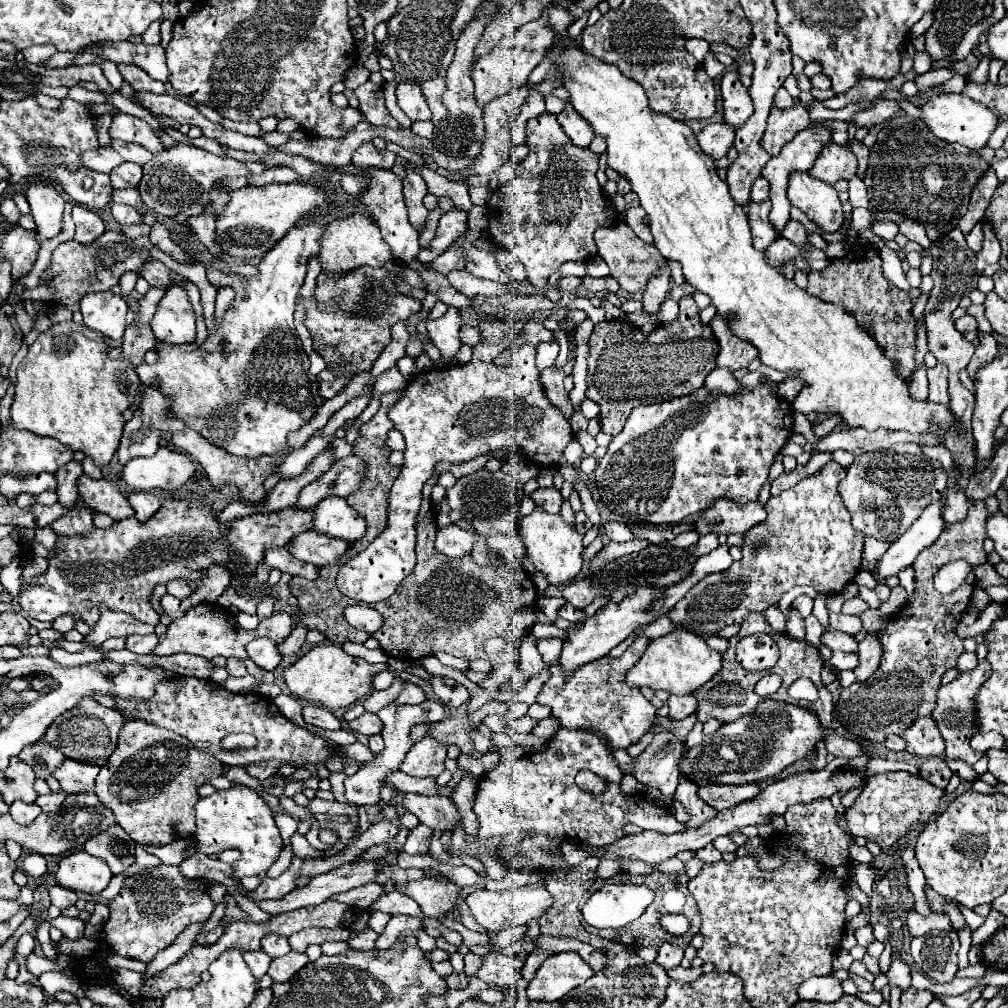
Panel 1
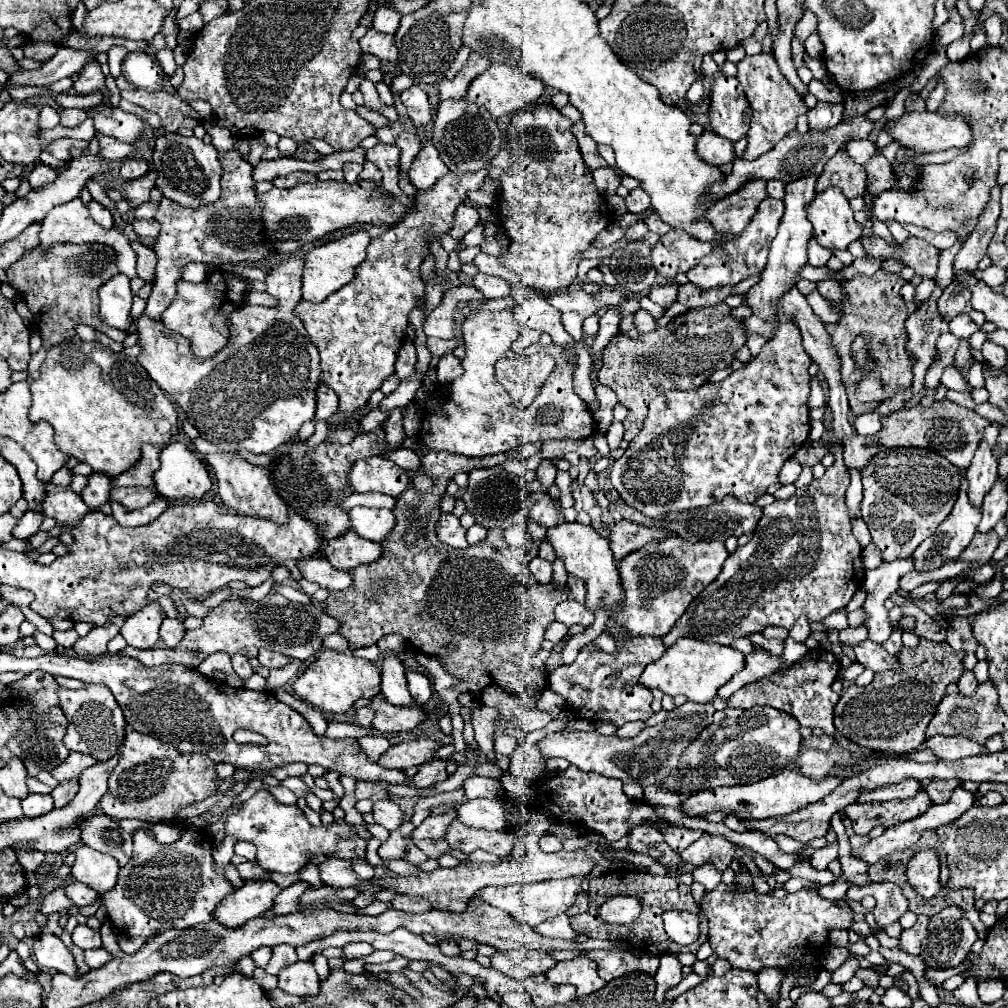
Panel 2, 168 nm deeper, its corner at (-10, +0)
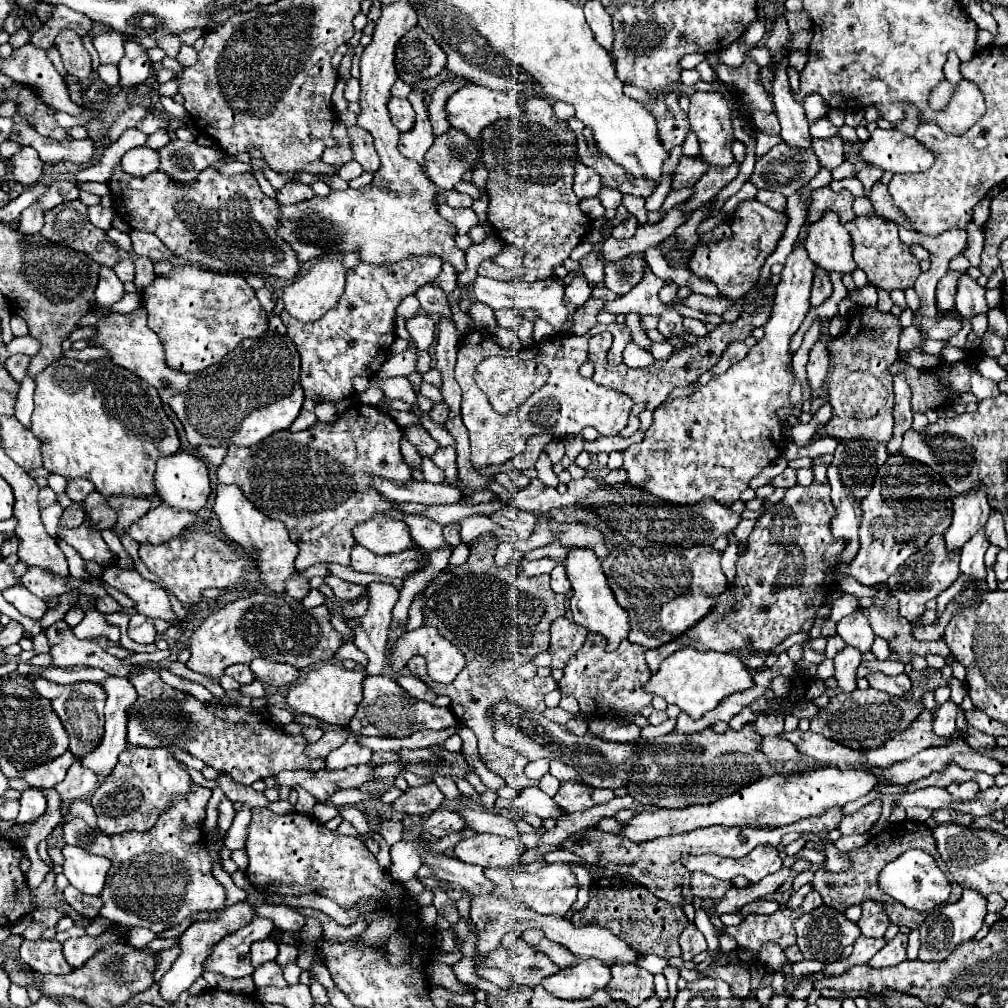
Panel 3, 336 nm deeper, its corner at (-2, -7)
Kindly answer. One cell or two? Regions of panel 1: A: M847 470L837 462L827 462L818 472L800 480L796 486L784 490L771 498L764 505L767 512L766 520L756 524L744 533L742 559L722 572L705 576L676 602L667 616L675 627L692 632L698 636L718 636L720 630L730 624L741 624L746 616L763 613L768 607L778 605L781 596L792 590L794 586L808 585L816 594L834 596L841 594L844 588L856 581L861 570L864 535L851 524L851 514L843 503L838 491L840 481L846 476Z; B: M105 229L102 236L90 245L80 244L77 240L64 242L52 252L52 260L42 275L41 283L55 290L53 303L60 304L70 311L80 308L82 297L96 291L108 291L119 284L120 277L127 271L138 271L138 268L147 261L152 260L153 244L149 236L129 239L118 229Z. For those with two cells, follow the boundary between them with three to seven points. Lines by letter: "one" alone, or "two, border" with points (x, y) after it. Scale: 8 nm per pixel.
A: one
B: one

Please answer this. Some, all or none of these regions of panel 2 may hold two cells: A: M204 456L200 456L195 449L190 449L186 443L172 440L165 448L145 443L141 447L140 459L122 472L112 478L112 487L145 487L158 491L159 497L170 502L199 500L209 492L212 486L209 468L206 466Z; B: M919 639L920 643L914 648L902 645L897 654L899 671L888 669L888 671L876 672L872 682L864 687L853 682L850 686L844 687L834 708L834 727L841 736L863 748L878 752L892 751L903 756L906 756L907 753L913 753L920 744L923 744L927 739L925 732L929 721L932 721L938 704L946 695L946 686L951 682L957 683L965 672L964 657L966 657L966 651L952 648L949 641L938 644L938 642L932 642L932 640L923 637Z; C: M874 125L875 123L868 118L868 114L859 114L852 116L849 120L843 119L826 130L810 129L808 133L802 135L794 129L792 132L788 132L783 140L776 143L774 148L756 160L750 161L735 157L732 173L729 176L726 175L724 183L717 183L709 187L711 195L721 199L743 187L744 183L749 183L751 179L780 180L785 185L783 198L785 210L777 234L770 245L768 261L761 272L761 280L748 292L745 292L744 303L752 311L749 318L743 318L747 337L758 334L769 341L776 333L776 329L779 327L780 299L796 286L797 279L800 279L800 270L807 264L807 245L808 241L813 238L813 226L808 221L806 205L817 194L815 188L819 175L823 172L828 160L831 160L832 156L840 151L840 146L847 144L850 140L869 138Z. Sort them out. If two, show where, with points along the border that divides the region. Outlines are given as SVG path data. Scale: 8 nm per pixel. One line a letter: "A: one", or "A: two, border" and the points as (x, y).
A: two, border (161, 449), (158, 454), (158, 466), (152, 475), (155, 488)
B: one
C: two, border (818, 175), (803, 175), (785, 185)

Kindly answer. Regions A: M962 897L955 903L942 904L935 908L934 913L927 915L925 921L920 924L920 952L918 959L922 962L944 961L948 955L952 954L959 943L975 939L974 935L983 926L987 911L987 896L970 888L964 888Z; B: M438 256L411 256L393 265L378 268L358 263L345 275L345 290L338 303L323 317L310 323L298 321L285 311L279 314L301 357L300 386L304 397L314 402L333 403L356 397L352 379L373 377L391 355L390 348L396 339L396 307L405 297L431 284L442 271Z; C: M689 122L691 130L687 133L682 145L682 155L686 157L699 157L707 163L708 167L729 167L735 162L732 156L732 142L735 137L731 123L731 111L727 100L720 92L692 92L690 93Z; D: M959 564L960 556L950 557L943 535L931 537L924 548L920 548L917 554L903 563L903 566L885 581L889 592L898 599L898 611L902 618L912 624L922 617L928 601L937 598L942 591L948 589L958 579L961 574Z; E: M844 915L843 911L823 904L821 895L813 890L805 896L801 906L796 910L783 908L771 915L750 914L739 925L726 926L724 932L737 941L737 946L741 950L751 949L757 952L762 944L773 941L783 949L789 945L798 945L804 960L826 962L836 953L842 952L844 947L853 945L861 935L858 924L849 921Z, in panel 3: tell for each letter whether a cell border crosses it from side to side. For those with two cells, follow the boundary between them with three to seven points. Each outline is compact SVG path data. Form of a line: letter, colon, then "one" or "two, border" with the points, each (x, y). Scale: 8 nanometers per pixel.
A: one
B: one
C: two, border (691, 129), (697, 139), (699, 156)
D: one
E: two, border (822, 904), (819, 904), (809, 912), (801, 914), (792, 923), (796, 939), (795, 944)

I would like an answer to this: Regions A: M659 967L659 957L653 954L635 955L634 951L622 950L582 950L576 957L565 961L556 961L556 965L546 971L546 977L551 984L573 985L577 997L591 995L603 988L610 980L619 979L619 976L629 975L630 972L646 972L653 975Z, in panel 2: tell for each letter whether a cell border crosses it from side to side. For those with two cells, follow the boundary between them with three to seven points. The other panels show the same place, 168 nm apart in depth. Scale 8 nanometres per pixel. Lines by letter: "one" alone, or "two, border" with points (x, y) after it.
A: two, border (580, 953), (585, 954), (593, 961), (598, 973), (606, 983)

